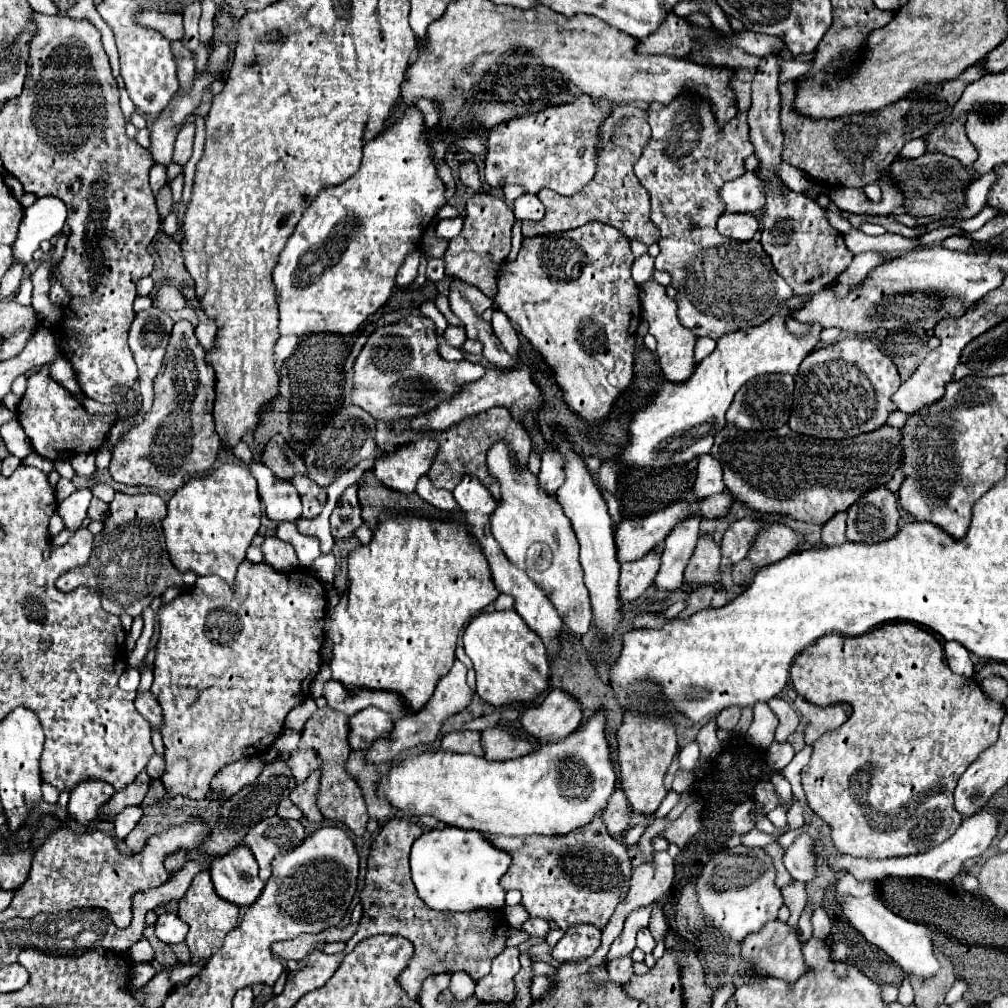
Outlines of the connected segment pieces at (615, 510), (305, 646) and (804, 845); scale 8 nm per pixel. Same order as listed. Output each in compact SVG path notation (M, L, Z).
M601 489L601 493L608 507L610 517L612 517L612 525L614 525L614 529L616 529L618 523L622 521L622 517L620 517L619 503L617 499L606 490Z
M244 561L242 563L242 597L236 595L236 591L230 591L230 587L226 587L226 583L222 583L222 579L218 579L216 575L198 577L196 585L188 593L180 593L174 601L160 607L158 615L160 615L160 635L158 635L158 653L156 653L156 661L154 661L154 665L156 665L154 683L150 687L150 691L154 693L154 697L158 699L162 711L164 711L162 713L164 721L162 721L160 733L162 733L162 741L164 741L166 769L164 769L164 775L160 777L160 781L166 789L166 797L184 795L190 799L204 799L210 793L210 783L218 775L218 771L222 771L226 765L240 761L244 757L262 755L276 741L276 737L282 733L284 719L286 719L288 711L308 699L310 683L314 681L314 675L320 669L320 647L324 641L322 625L324 625L324 615L326 615L326 591L322 587L322 583L308 569L296 571L292 575L282 575L280 571L270 569L270 565L266 565L266 563L254 565L250 561Z
M804 832L798 835L798 839L794 839L794 843L786 849L784 867L788 869L788 873L796 881L802 881L804 885L808 885L816 877L816 863L818 863L818 859L820 859L820 855L814 851L810 835Z

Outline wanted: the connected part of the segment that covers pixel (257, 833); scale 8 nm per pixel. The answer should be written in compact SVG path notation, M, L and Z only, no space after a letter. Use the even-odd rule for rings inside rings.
M270 817L254 825L242 839L242 845L246 845L256 857L260 865L260 879L268 881L272 873L272 859L282 851L298 847L304 837L306 831L298 821Z

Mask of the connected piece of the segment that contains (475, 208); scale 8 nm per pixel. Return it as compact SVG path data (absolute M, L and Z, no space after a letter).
M476 193L468 199L466 205L466 221L462 227L462 233L450 241L450 247L444 253L444 269L448 279L460 279L466 285L474 285L480 289L486 297L496 297L496 271L498 265L508 257L510 253L510 241L512 241L512 227L514 227L514 213L506 205L506 201L488 195L488 193Z

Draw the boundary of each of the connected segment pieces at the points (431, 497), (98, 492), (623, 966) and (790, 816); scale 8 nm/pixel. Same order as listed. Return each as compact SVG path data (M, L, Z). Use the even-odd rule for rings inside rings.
M426 475L418 481L416 485L416 493L426 501L430 503L432 507L440 509L440 511L446 511L446 513L456 513L458 511L458 503L454 501L452 493L446 491L446 489L436 489L430 479L426 479Z
M92 483L92 485L90 485L90 491L92 491L94 497L98 497L98 499L104 501L104 503L110 503L110 501L114 499L114 491L112 491L112 487L108 487L106 483Z
M622 955L622 957L616 957L608 963L608 973L610 973L610 979L612 981L618 981L618 983L626 983L626 979L630 979L634 975L634 969L632 969L634 961L630 955Z
M794 800L792 807L787 812L787 823L790 825L791 830L802 827L804 823L802 811L802 807Z

